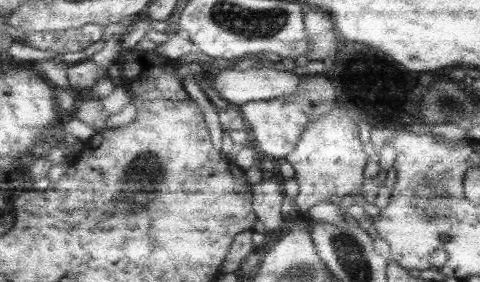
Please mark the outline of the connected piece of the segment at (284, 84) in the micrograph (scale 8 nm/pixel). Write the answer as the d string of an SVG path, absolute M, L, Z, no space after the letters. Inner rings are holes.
M271 64L259 69L227 68L212 75L214 89L229 106L235 107L250 101L293 95L302 84L300 75Z

